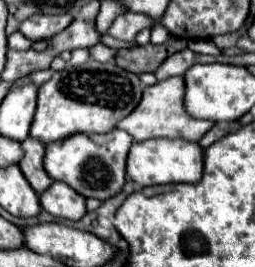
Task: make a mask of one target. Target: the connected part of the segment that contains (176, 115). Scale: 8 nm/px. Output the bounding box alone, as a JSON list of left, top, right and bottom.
[116,77,214,141]

